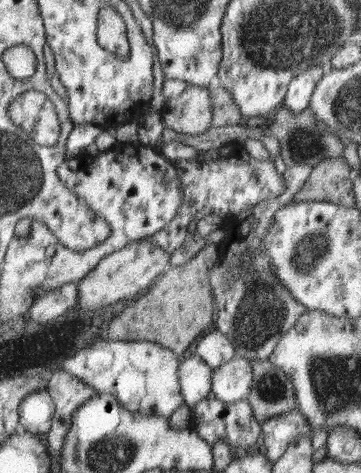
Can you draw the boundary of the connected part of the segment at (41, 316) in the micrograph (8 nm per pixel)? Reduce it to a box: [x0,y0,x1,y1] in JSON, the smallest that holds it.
[22,282,79,324]

